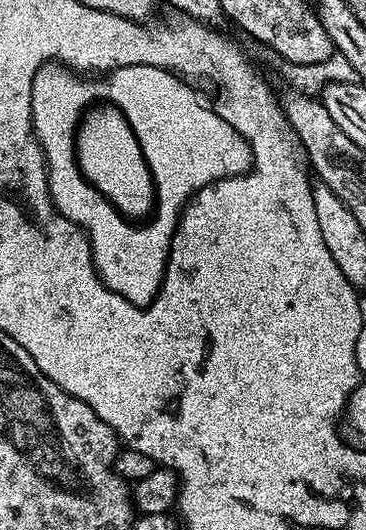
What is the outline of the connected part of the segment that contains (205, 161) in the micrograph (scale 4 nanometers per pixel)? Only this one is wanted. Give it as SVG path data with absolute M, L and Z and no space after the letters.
M48 63L42 65L33 79L33 127L35 138L43 149L43 158L47 160L47 182L51 192L51 202L59 210L65 219L77 223L83 228L91 239L91 258L95 264L95 271L99 278L108 285L113 292L121 295L126 301L134 305L145 306L159 294L163 285L163 272L167 270L167 257L171 254L171 240L175 229L179 225L179 217L183 213L191 196L201 187L205 187L214 181L220 181L226 177L235 177L239 173L246 173L252 168L251 147L237 130L235 130L224 117L217 116L214 108L210 109L201 98L191 97L187 94L188 82L182 76L168 73L161 67L152 65L131 65L131 97L143 105L143 109L151 109L151 113L143 113L143 121L151 117L151 133L143 133L143 137L171 137L171 141L179 141L179 145L171 145L171 153L147 153L151 161L145 161L155 173L153 177L159 183L159 197L161 197L161 209L159 209L159 221L157 227L149 229L133 229L125 227L121 219L109 209L109 205L93 191L89 189L77 175L73 165L73 153L77 147L77 113L79 107L85 105L85 101L91 99L91 89L97 87L94 79L87 75L80 75L72 71L62 63Z

